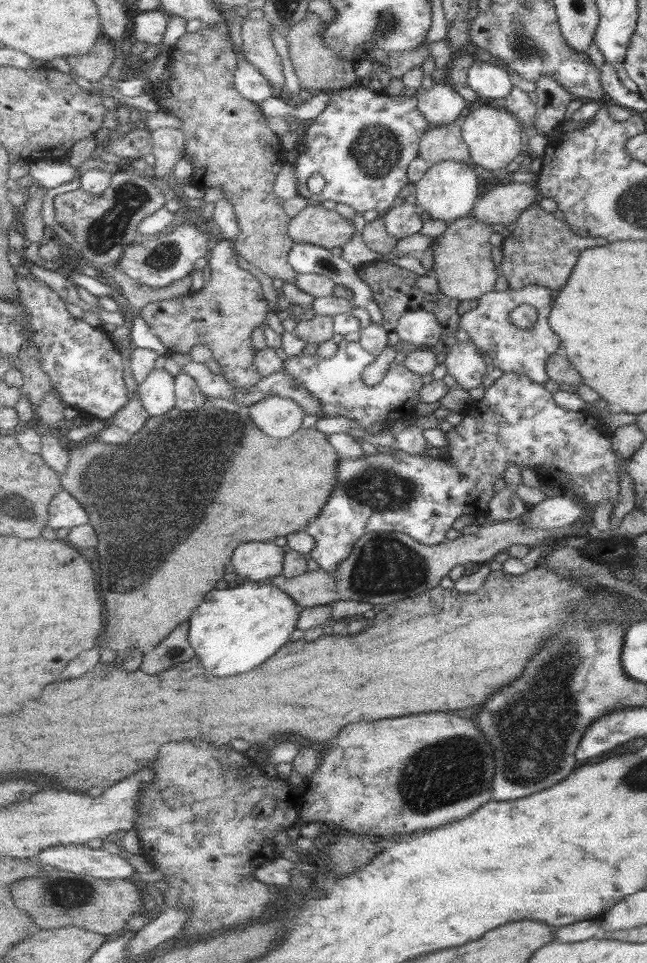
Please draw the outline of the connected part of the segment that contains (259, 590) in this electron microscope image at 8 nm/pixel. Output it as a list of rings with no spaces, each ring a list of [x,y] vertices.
[[[245,580],[235,588],[221,586],[207,594],[200,610],[192,616],[191,643],[212,674],[226,678],[256,670],[283,649],[298,630],[300,612],[304,610],[298,605],[291,594],[270,580]]]

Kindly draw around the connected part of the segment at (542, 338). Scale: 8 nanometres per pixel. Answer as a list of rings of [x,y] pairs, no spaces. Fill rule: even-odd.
[[[528,285],[523,289],[508,288],[506,291],[485,294],[479,300],[479,306],[467,312],[461,318],[461,327],[481,348],[486,358],[498,369],[505,372],[526,374],[537,383],[544,384],[550,377],[547,372],[548,360],[563,350],[560,336],[551,326],[551,312],[555,306],[554,289],[543,285]],[[522,305],[536,306],[540,311],[539,323],[532,330],[522,330],[513,323],[511,314]]]

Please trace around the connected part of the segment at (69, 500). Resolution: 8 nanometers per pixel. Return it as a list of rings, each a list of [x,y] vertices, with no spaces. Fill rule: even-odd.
[[[61,490],[51,504],[49,526],[73,529],[91,522],[87,508],[68,490]]]

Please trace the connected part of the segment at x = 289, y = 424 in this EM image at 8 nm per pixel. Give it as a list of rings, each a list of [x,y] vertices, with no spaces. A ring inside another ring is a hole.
[[[272,396],[248,408],[255,423],[274,438],[287,439],[304,427],[306,409],[292,398]]]

